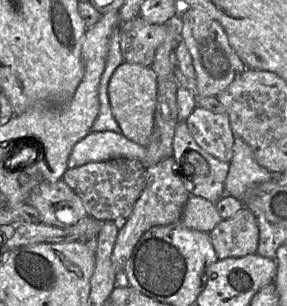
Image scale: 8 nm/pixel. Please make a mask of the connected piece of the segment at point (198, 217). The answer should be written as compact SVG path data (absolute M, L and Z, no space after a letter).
M190 196L181 216L181 222L187 228L206 233L210 233L221 221L216 204L199 196Z

